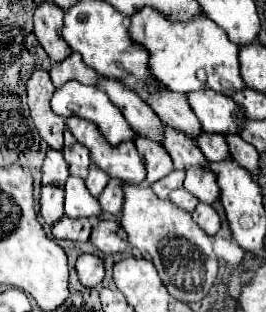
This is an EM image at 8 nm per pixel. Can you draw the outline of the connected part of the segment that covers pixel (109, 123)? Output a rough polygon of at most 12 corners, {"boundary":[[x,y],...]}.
{"boundary":[[65,83],[57,115],[95,123],[113,147],[135,139],[121,111],[99,87]]}

